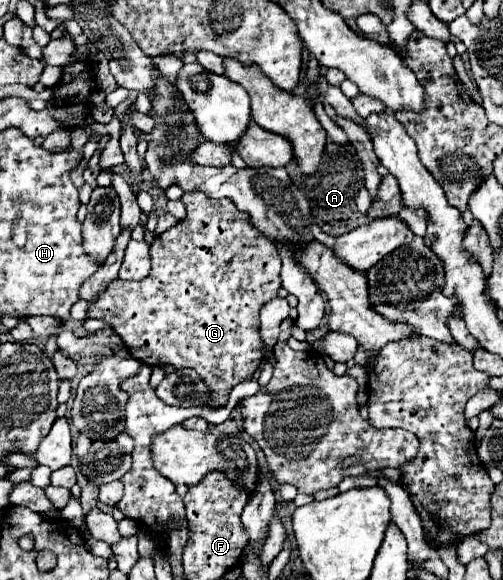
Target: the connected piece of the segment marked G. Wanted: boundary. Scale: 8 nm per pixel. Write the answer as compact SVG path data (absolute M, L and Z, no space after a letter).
M185 192L181 200L187 208L187 216L167 232L155 236L151 244L149 276L141 282L113 280L97 302L89 306L87 316L109 322L125 342L129 354L141 364L171 364L173 368L197 370L211 388L209 406L223 406L231 388L251 378L263 358L259 310L273 300L281 288L281 258L277 246L269 242L269 238L249 222L249 214L237 210L229 198L213 200L205 194Z

